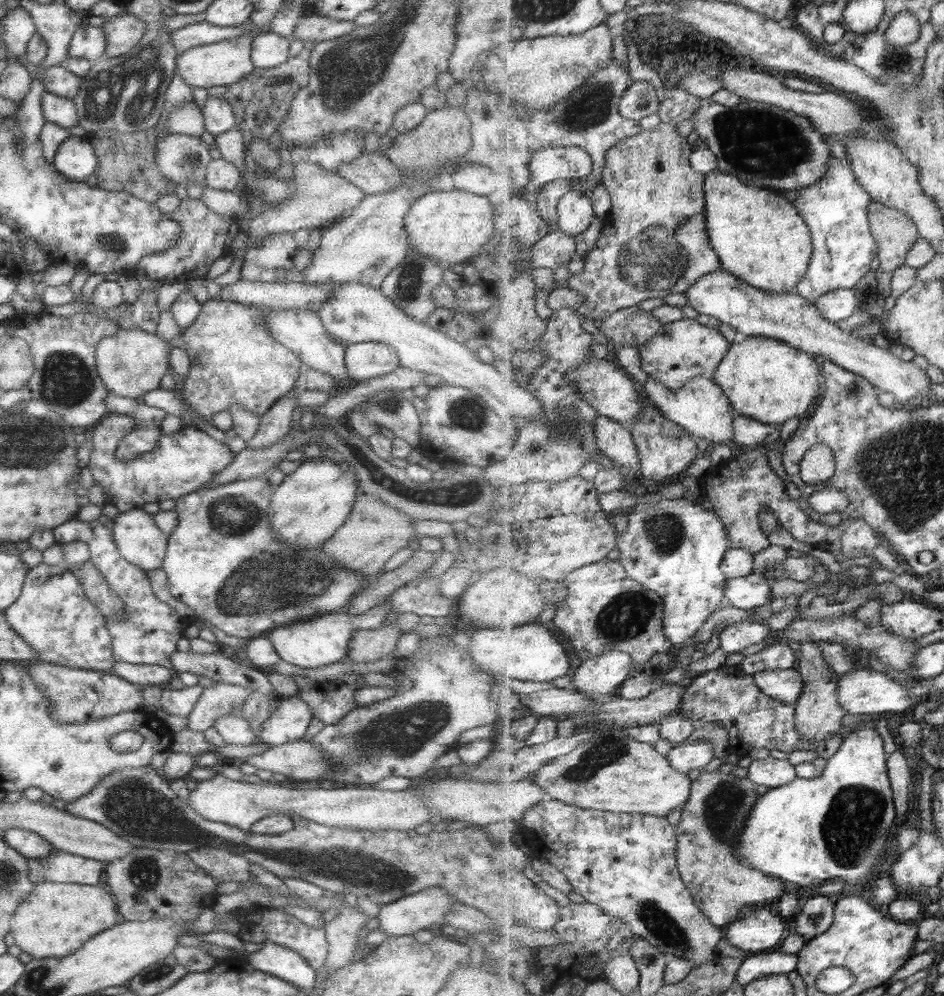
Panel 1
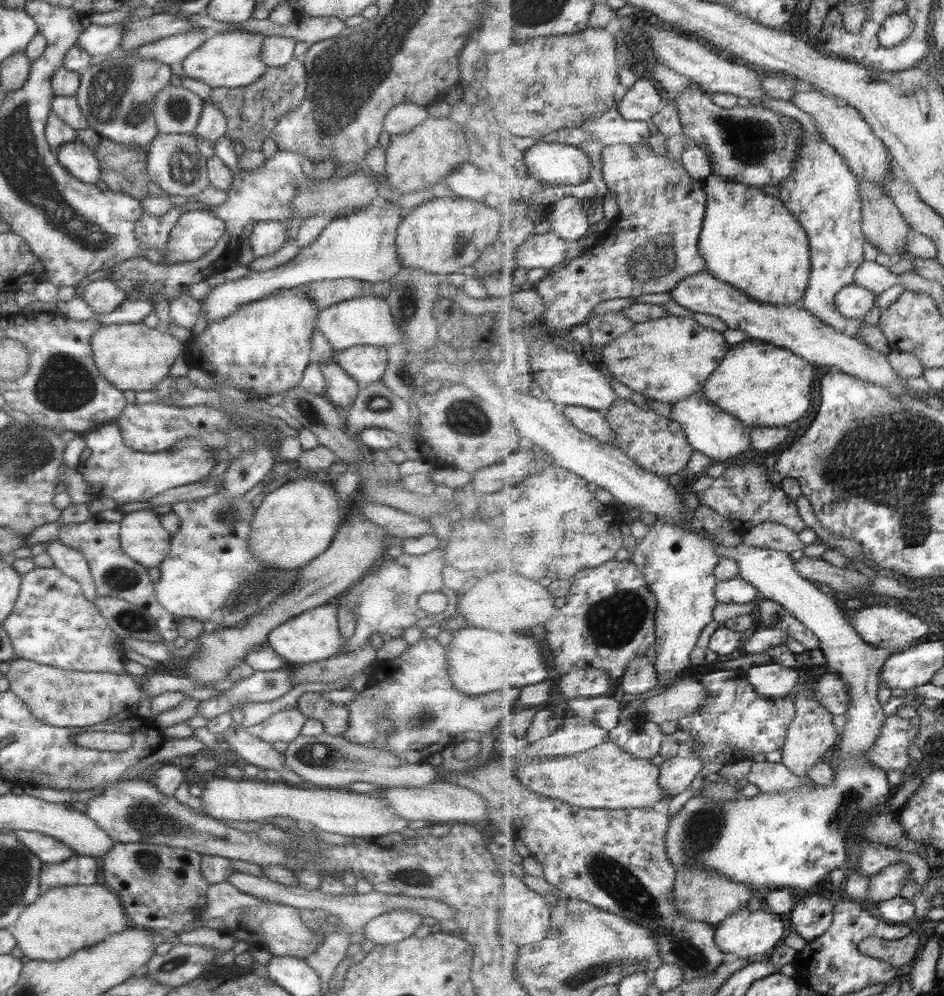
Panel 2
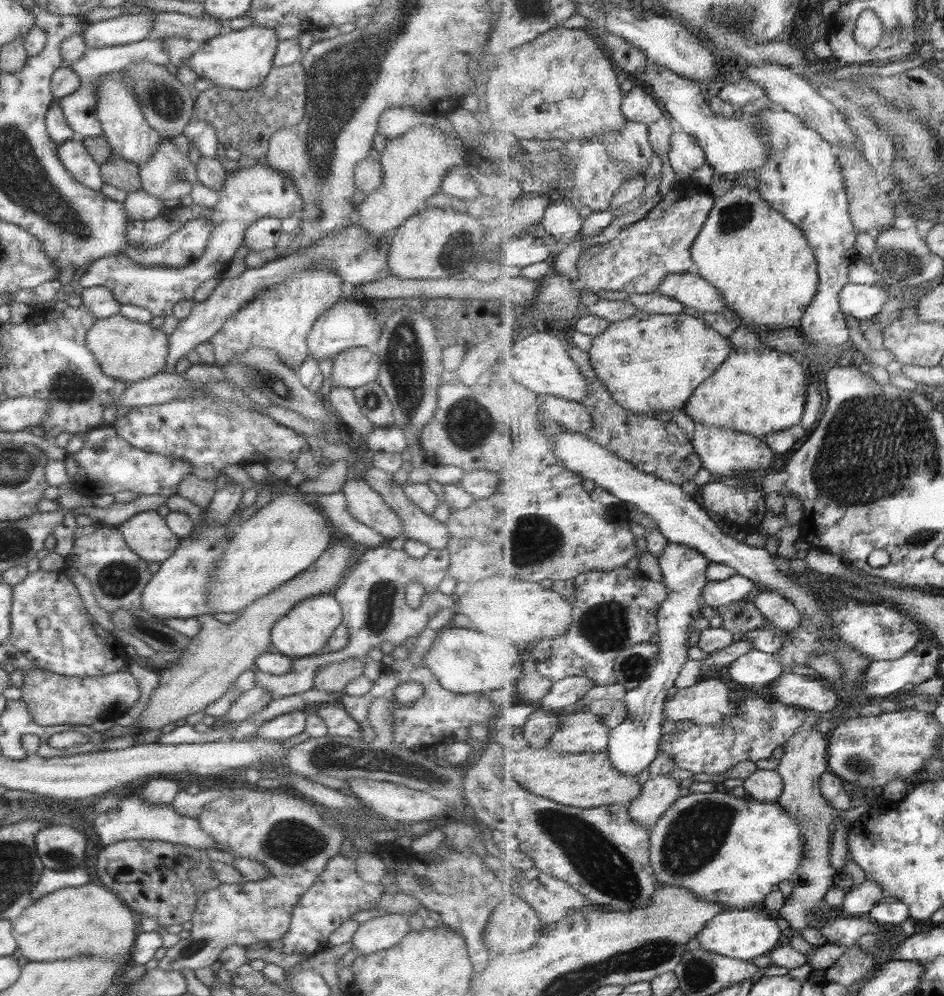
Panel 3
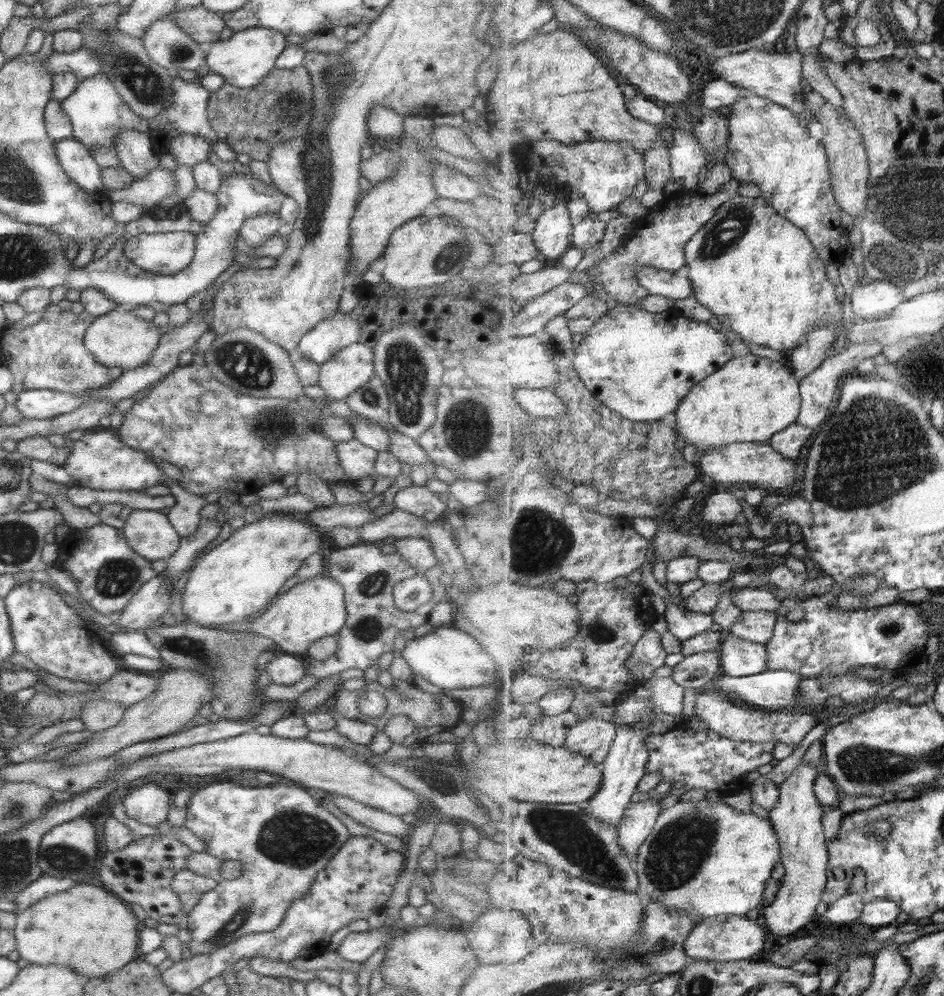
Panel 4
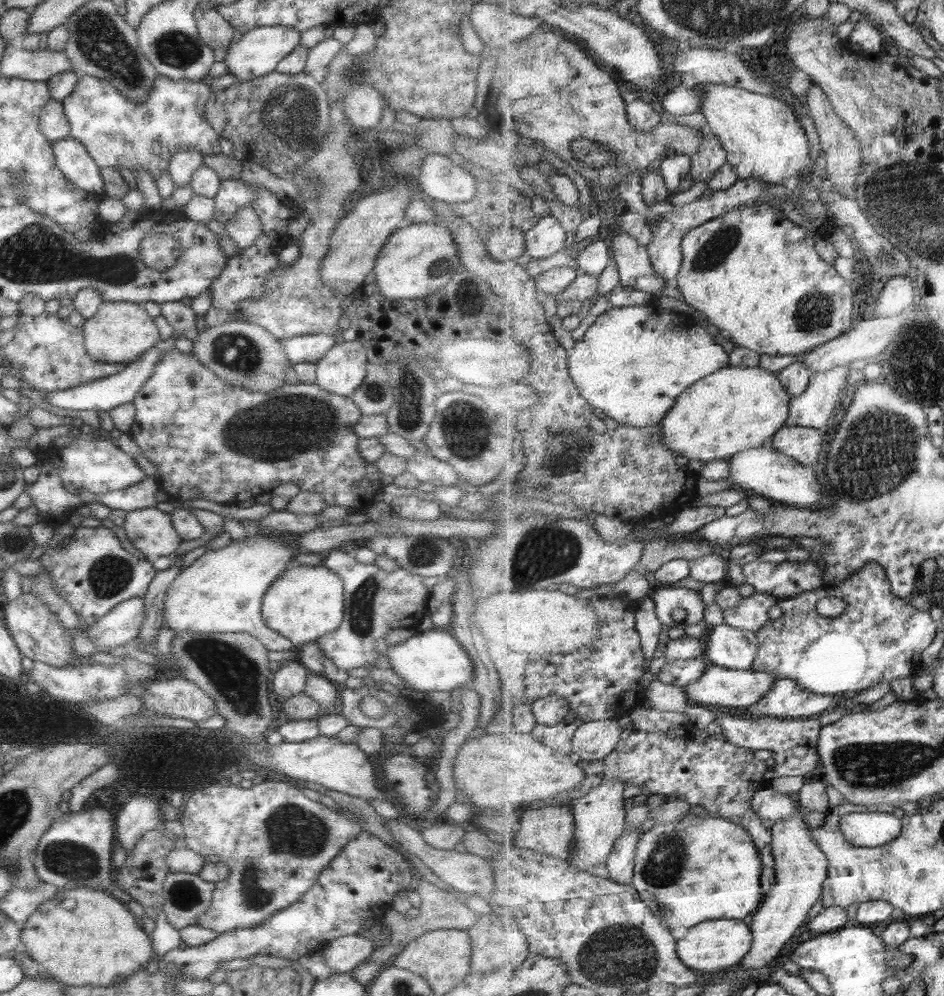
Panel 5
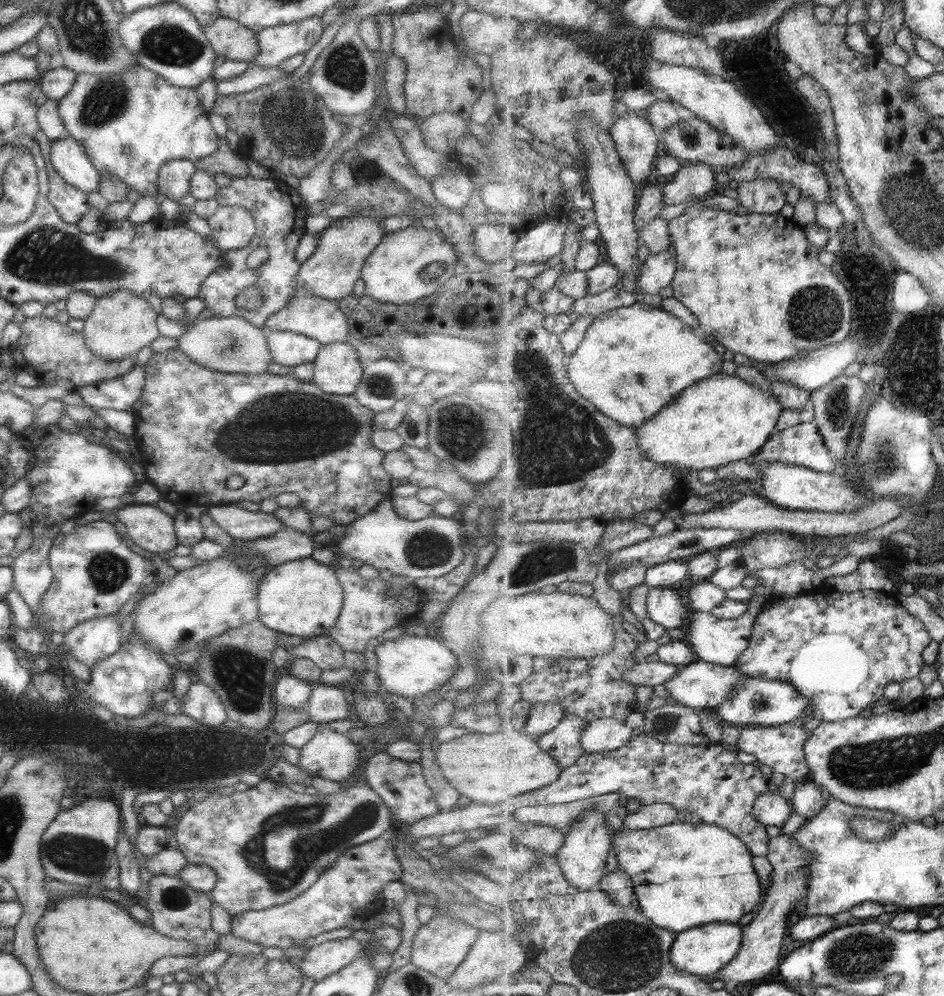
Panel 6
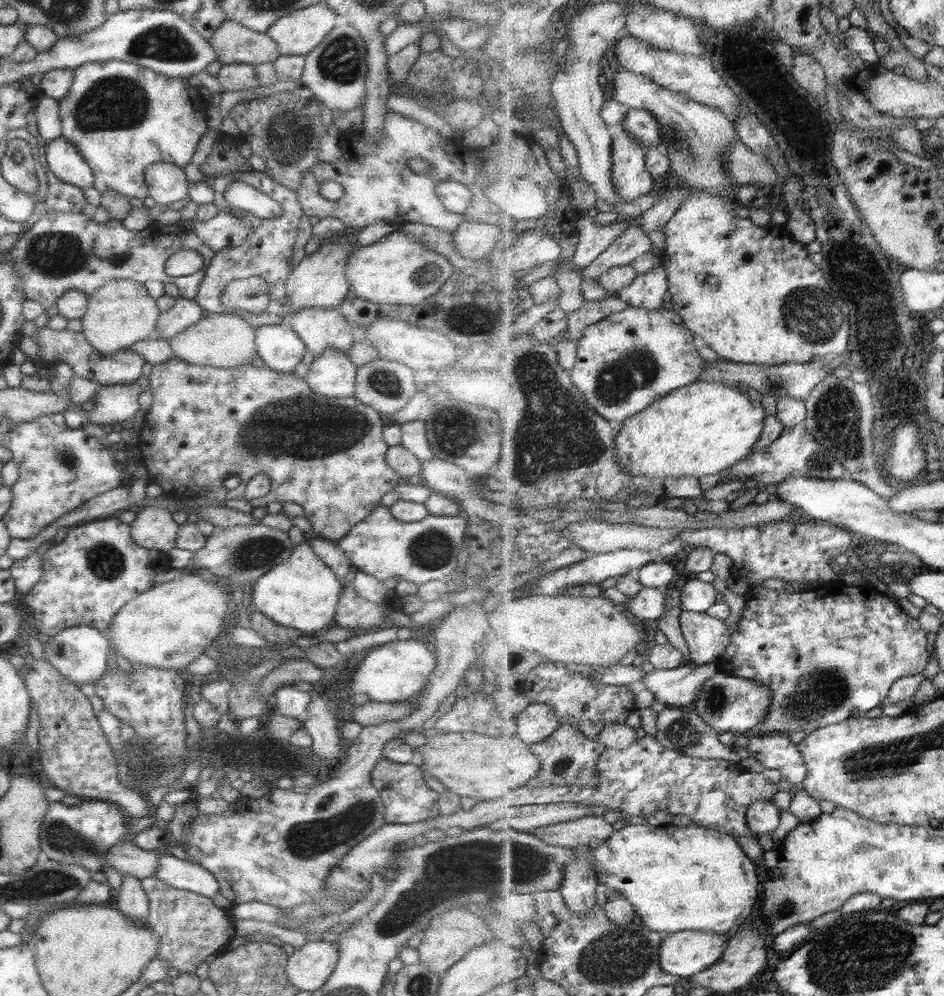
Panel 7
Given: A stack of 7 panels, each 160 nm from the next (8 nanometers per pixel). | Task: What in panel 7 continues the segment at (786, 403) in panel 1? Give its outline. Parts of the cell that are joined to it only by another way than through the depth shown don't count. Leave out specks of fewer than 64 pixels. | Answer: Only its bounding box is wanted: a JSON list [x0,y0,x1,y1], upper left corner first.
[616,380,767,482]

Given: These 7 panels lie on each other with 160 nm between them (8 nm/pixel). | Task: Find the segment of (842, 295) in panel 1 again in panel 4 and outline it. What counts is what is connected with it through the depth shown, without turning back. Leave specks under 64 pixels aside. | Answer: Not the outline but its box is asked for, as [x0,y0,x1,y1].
[850,280,904,318]

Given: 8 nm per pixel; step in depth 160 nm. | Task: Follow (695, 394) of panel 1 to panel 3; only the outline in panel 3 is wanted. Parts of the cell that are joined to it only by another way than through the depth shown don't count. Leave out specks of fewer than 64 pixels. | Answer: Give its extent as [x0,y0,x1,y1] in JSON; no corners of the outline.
[692,422,776,478]

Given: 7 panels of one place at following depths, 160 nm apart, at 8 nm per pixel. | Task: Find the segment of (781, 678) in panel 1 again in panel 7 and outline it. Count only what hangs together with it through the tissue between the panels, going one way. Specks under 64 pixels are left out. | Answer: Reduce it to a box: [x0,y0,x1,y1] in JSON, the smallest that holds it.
[680,610,738,665]

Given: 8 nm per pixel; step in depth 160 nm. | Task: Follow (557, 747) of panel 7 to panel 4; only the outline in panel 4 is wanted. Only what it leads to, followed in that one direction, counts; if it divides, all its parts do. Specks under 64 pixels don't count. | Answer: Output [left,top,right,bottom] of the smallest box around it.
[530,710,580,746]

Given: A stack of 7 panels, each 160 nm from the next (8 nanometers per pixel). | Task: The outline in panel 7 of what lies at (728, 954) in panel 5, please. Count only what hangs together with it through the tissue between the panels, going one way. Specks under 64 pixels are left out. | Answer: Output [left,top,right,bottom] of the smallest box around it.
[659,930,729,977]

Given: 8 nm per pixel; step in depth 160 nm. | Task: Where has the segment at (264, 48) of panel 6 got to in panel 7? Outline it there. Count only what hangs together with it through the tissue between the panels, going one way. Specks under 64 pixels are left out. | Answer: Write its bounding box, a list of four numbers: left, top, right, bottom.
[264,1,338,56]

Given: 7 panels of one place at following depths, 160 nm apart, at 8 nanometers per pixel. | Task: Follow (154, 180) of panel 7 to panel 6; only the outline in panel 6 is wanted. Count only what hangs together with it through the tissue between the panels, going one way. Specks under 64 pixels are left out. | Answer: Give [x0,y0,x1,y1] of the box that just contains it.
[156,158,195,200]

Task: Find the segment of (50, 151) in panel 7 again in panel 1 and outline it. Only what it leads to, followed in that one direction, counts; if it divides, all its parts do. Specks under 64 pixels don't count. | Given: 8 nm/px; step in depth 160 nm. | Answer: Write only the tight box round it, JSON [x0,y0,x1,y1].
[51,137,97,182]

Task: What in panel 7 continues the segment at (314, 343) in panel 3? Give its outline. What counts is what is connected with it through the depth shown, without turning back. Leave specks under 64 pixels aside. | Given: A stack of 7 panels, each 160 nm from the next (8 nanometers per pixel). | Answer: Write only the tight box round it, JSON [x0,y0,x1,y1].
[254,325,306,372]

